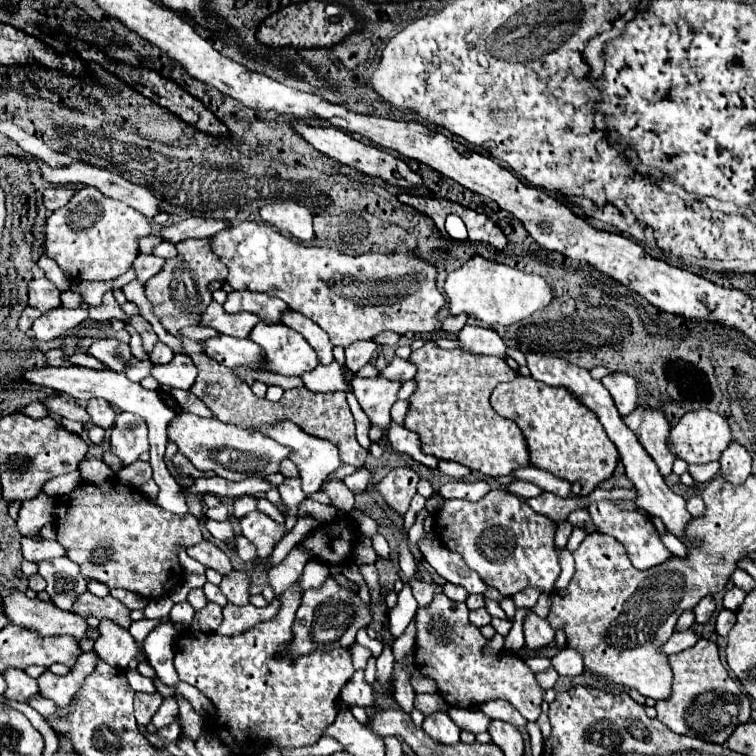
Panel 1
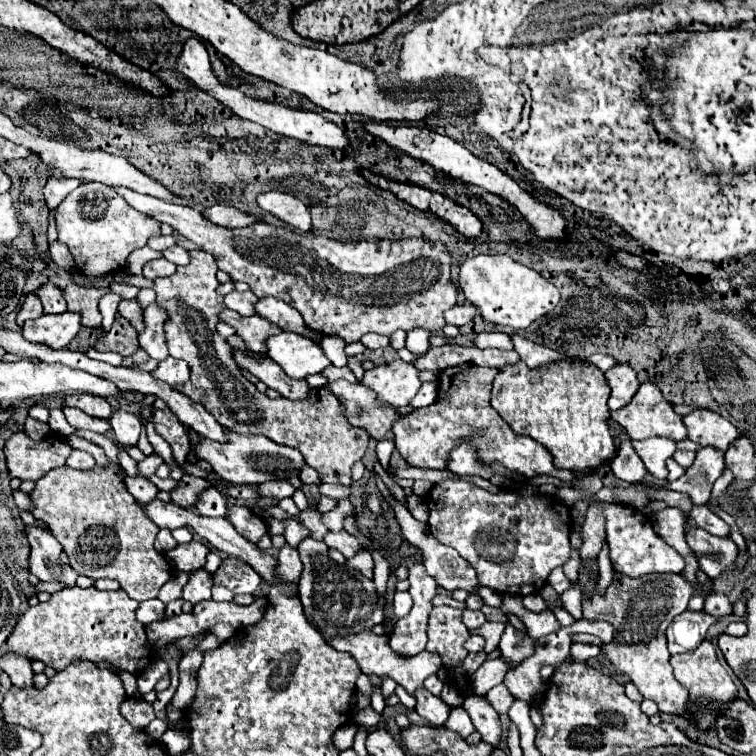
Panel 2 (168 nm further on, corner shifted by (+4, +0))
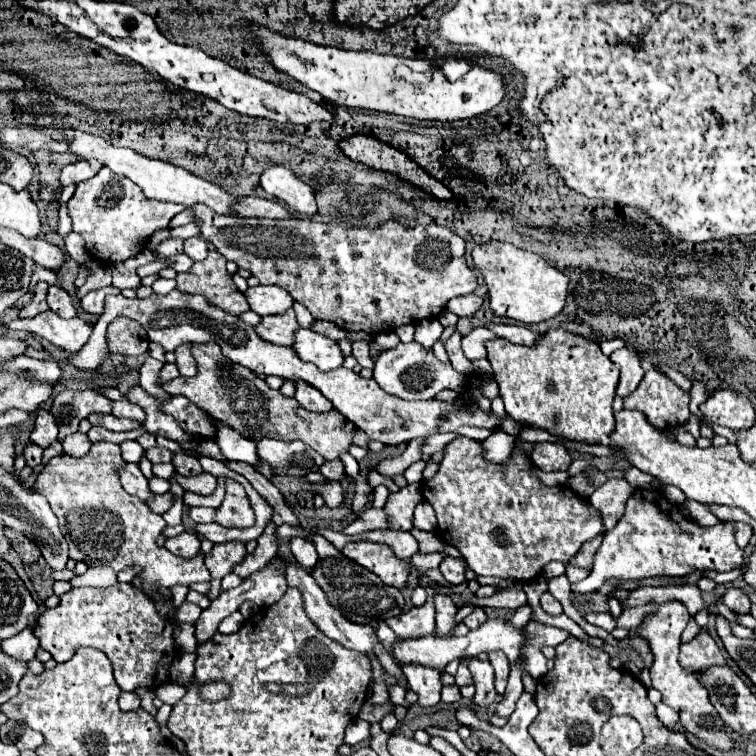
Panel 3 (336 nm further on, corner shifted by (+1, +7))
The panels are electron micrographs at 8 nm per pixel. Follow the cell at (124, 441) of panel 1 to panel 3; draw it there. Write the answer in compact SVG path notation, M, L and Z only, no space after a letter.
M114 402L112 404L112 414L114 416L120 416L120 418L130 418L130 420L138 420L142 424L144 420L144 410L138 406L138 404L132 404L132 402Z

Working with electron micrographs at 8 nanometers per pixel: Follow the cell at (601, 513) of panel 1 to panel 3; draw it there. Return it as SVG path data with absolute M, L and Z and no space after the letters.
M638 489L628 498L626 512L618 524L604 534L602 546L594 556L594 568L590 576L572 586L574 594L596 592L608 580L640 580L648 576L686 576L694 570L728 572L742 566L744 550L734 540L734 528L730 524L716 524L702 528L683 515L656 489Z

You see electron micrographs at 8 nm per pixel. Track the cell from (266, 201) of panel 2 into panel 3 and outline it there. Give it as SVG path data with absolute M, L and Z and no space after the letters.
M272 166L260 176L260 184L266 194L274 196L276 200L284 202L298 214L314 216L316 214L316 200L314 190L298 180L288 168Z

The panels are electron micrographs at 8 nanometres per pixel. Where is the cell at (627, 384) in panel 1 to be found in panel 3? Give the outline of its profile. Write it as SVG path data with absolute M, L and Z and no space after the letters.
M622 348L622 350L616 350L610 356L610 360L620 366L620 382L618 382L616 394L620 398L626 398L638 388L638 384L640 384L640 380L644 376L640 356L636 352L628 350L628 348Z

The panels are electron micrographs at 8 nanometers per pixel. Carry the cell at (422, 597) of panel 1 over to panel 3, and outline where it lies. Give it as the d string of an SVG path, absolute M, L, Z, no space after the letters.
M512 586L512 588L506 588L498 591L491 597L478 598L473 596L468 600L468 602L483 608L491 607L516 610L527 603L527 595L522 588Z

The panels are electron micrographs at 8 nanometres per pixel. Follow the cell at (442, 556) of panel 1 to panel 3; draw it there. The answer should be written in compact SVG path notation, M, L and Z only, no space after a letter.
M446 556L442 562L440 562L440 572L442 576L450 582L450 584L462 584L464 582L464 574L466 574L466 562L462 556L458 558L452 558L452 556Z

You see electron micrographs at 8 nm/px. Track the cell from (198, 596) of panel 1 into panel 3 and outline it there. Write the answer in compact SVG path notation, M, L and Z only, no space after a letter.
M224 542L224 544L214 544L214 550L204 556L204 564L212 576L210 580L210 592L206 592L206 598L214 600L222 592L220 580L226 576L234 564L238 564L246 556L246 546L242 542Z

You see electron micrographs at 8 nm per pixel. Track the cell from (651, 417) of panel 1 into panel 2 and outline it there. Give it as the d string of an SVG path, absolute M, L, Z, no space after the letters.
M641 383L639 391L631 399L629 405L625 405L619 411L611 411L611 419L619 423L631 439L647 439L647 437L671 437L675 441L681 441L687 437L687 427L683 423L683 417L675 413L673 405L661 395L655 383Z

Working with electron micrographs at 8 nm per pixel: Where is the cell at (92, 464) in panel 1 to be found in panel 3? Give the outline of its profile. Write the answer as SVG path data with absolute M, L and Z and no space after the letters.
M80 432L70 434L62 444L64 444L64 446L62 446L64 452L70 454L70 456L74 456L74 458L82 458L84 452L90 450L90 446L92 446L90 440L88 440L88 436L86 436L86 434L80 434Z

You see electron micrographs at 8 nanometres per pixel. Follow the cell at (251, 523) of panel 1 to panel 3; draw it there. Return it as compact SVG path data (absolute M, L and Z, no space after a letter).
M236 480L226 482L226 498L216 510L214 522L228 528L250 528L254 526L254 510L248 502L244 488Z

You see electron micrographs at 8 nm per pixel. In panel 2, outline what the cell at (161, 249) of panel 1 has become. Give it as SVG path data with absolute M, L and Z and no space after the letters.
M175 245L175 247L171 247L171 249L165 249L165 251L163 251L163 257L169 259L171 263L175 263L175 265L185 265L185 263L191 261L189 251L183 249L183 247L179 247L179 245Z

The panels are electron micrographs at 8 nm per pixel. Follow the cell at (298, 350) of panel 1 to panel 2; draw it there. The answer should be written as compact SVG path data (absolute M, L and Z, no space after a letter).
M289 331L267 339L267 355L275 363L279 363L281 369L293 379L321 373L331 365L331 361L317 343L311 343L311 339Z

